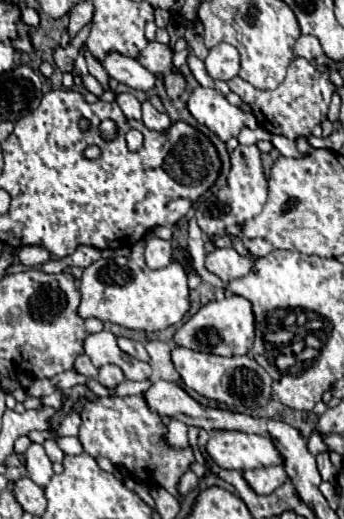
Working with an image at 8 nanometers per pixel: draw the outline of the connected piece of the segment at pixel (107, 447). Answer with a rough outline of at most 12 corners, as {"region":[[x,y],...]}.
{"region":[[145,395],[79,399],[85,453],[179,499],[193,449]]}

